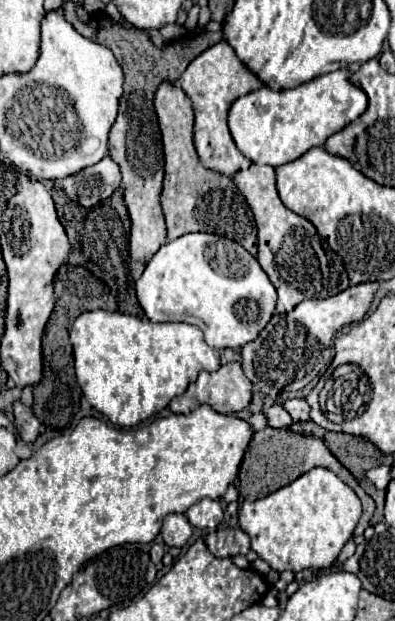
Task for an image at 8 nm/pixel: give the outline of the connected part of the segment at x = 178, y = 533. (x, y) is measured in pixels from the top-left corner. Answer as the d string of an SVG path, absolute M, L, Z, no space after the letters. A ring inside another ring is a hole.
M171 514L171 516L165 516L163 520L163 528L161 528L161 536L163 536L163 542L171 548L181 548L189 542L193 534L193 528L187 520L185 514Z

